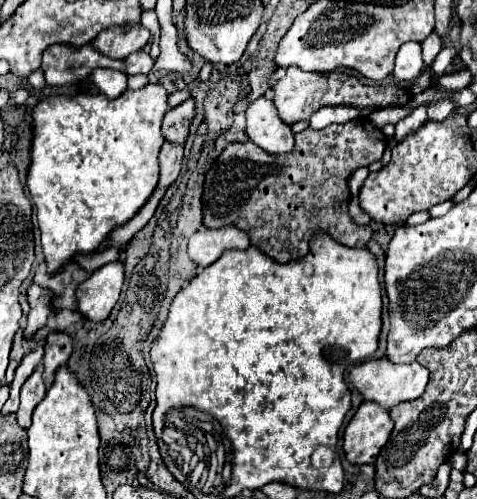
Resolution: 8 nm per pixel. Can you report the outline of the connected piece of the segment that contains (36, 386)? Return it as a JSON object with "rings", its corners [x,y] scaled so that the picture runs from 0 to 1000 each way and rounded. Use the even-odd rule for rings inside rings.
{"rings":[[[80,733],[67,745],[67,754],[50,766],[46,786],[42,786],[42,818],[38,818],[34,834],[38,834],[38,850],[46,858],[63,854],[67,826],[80,814],[80,806],[92,798],[92,790],[96,790],[96,778],[92,778],[92,766],[88,766],[88,733]]]}

